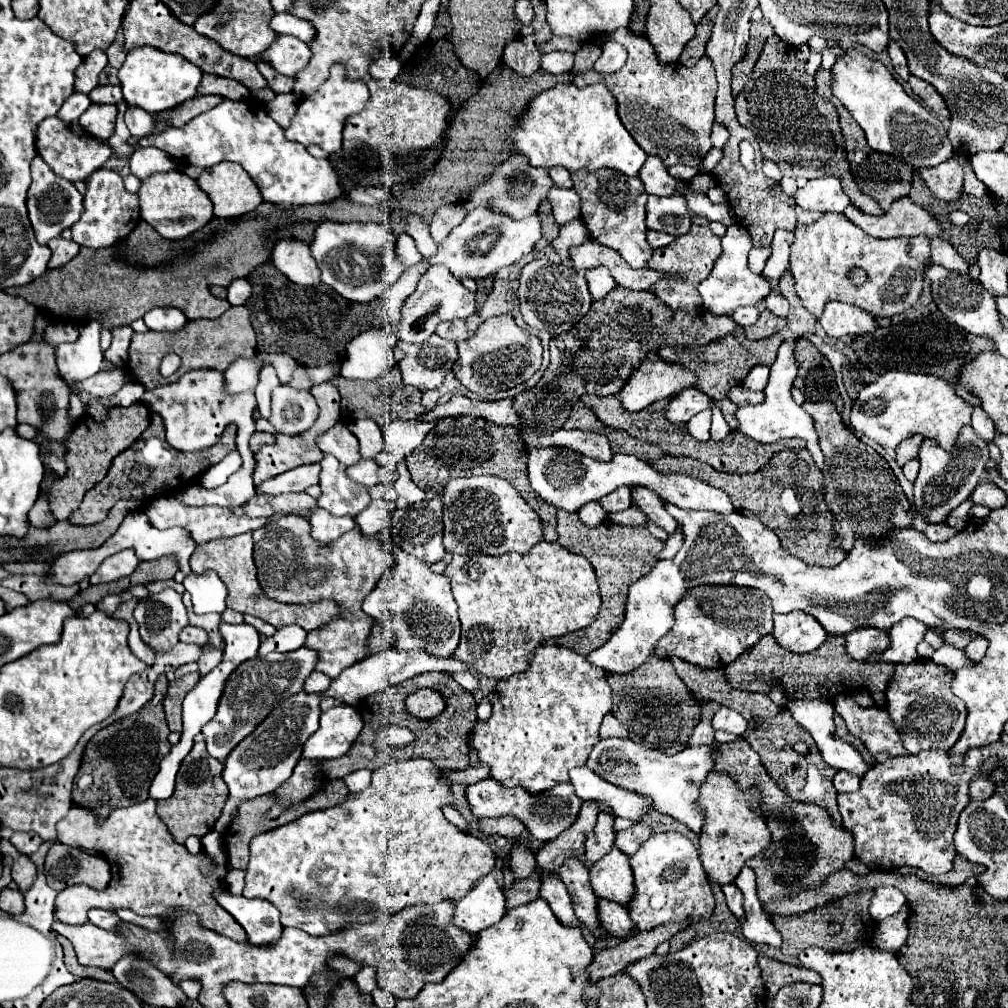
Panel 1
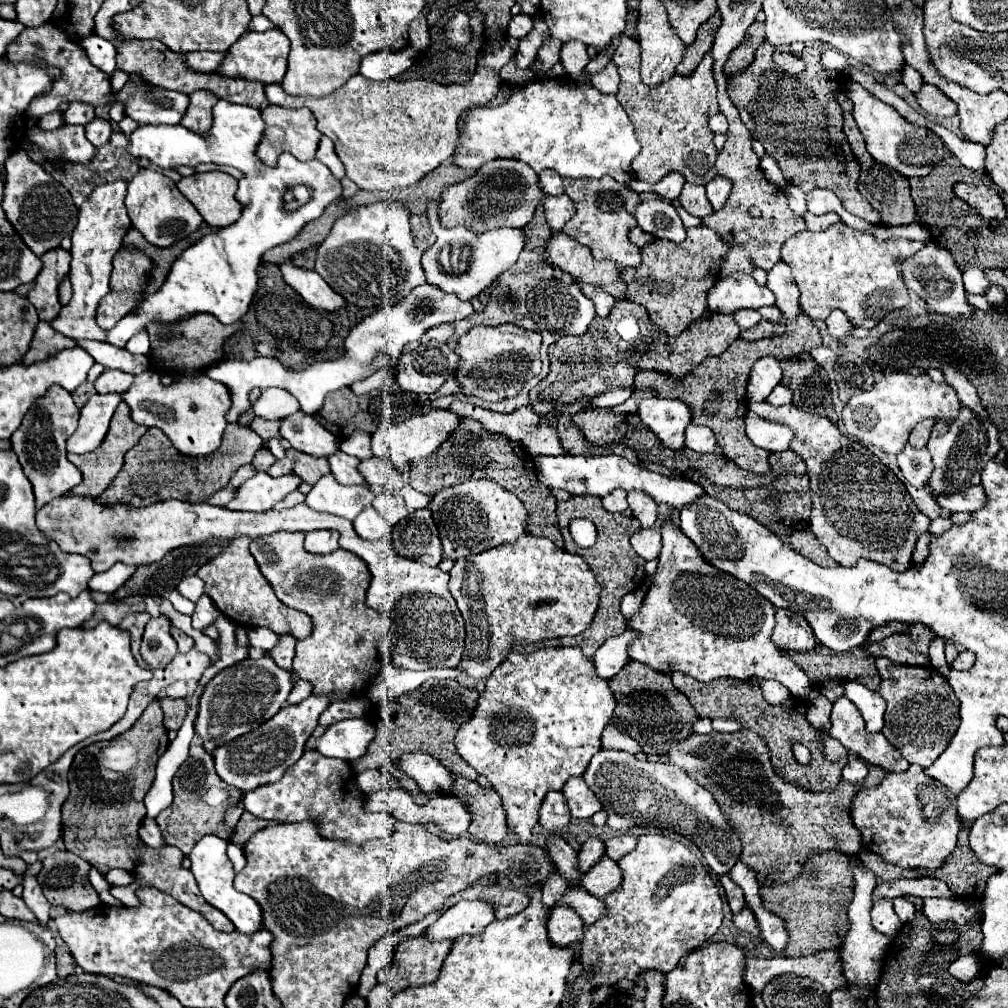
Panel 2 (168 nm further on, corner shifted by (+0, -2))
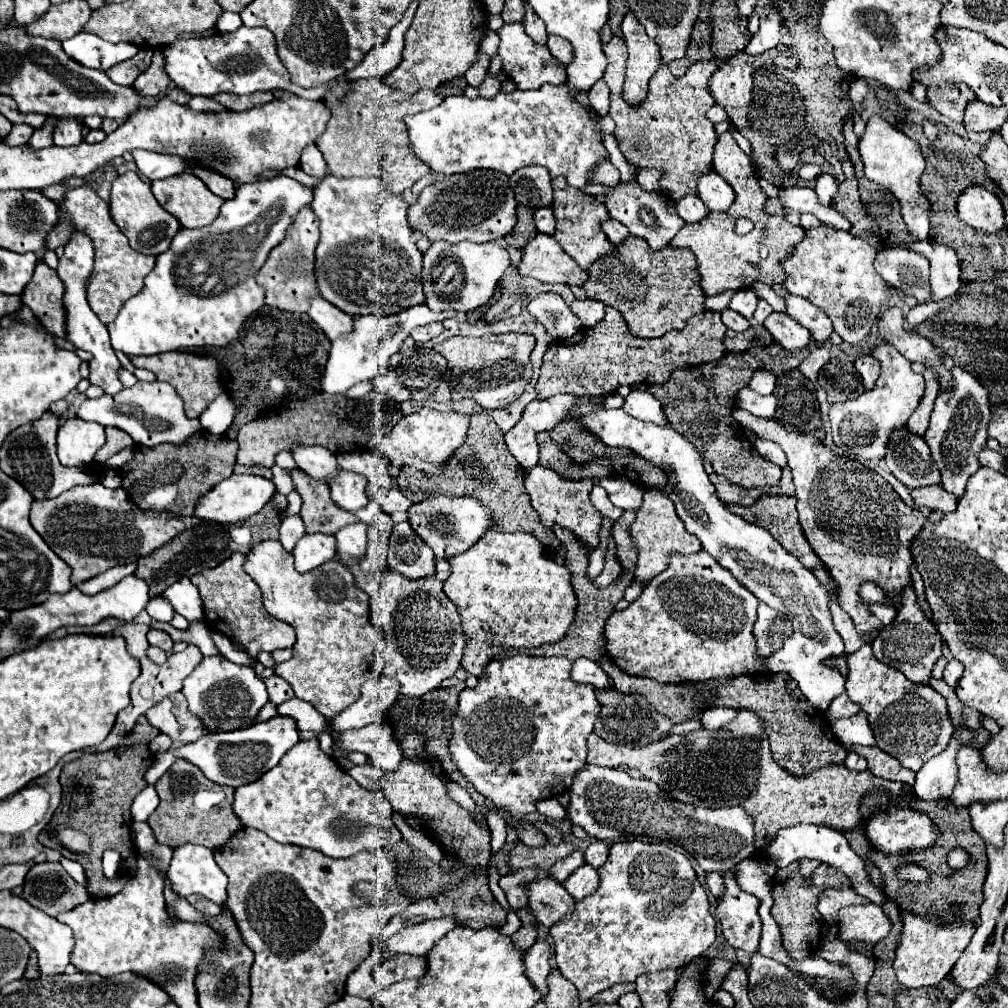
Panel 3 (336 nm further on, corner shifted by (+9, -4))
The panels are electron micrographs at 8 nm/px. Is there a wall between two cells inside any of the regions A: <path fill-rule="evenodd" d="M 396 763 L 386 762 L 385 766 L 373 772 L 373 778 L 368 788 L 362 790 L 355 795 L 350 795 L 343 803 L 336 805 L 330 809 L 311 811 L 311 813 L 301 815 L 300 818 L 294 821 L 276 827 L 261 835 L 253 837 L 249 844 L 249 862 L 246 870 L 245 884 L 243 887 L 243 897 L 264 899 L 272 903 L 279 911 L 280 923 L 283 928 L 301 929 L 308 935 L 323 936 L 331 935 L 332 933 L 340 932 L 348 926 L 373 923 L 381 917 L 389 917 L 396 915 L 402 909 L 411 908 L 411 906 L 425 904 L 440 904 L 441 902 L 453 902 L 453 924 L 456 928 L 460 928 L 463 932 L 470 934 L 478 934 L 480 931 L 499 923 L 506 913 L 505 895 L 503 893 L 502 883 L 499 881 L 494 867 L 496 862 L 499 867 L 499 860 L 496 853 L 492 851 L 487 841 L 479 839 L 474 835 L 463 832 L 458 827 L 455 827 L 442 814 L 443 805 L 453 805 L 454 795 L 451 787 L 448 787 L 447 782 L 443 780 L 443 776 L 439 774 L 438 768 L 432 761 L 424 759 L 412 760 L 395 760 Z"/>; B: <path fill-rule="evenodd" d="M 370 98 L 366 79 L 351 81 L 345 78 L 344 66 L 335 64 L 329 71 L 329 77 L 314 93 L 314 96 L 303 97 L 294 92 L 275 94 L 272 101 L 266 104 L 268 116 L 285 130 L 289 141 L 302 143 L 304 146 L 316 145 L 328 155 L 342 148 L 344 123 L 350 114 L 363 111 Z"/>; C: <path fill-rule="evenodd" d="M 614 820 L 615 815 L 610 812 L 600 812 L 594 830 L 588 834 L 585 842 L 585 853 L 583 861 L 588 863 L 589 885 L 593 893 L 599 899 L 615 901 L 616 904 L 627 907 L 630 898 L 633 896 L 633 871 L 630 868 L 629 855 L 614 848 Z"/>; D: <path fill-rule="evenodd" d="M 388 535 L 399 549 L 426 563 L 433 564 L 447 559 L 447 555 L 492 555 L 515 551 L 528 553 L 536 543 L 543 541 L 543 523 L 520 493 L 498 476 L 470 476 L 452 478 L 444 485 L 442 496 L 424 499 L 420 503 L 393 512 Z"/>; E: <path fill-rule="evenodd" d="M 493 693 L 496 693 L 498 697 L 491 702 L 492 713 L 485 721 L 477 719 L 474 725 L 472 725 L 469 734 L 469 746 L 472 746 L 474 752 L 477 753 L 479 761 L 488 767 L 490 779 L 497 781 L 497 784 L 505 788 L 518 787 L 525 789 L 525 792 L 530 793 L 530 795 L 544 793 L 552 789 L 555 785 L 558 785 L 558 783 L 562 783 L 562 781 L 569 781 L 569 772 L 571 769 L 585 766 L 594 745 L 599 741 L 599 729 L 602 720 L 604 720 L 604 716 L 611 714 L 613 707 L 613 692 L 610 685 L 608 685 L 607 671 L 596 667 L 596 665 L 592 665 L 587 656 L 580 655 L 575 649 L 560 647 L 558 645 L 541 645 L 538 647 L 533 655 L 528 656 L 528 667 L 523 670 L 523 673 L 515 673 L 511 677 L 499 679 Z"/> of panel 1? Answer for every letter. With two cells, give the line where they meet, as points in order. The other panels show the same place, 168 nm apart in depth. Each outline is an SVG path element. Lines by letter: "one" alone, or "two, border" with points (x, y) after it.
A: two, border (493, 873), (484, 875), (464, 896), (453, 902)
B: two, border (301, 98), (295, 114), (285, 130)
C: two, border (613, 848), (594, 863), (588, 865)
D: two, border (441, 496), (442, 544), (448, 554)
E: one

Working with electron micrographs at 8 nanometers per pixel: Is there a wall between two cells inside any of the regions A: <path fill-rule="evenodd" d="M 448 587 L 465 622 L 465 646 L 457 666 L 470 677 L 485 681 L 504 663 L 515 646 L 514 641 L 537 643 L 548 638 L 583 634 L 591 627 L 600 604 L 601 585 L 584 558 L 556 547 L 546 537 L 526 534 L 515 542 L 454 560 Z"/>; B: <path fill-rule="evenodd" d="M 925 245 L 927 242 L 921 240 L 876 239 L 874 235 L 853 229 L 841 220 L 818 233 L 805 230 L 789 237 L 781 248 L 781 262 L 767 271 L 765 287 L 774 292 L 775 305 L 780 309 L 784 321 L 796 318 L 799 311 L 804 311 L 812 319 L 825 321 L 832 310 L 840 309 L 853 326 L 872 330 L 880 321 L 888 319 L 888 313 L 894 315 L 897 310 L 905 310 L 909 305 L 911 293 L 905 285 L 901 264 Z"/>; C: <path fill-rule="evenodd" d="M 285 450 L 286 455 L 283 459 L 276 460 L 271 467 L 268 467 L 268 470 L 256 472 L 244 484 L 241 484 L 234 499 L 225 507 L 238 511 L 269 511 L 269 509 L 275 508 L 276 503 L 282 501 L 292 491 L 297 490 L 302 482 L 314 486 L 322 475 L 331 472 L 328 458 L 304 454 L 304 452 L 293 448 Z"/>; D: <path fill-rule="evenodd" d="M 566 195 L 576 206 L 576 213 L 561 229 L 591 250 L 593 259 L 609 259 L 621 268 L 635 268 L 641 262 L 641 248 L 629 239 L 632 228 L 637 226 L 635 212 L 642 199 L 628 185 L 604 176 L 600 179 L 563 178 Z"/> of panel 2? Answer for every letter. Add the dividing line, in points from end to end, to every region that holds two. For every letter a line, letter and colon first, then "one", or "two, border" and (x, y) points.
A: one
B: two, border (781, 260), (790, 268), (793, 281), (798, 289), (798, 303), (801, 310)
C: two, border (264, 472), (272, 476), (297, 474), (303, 481)
D: one

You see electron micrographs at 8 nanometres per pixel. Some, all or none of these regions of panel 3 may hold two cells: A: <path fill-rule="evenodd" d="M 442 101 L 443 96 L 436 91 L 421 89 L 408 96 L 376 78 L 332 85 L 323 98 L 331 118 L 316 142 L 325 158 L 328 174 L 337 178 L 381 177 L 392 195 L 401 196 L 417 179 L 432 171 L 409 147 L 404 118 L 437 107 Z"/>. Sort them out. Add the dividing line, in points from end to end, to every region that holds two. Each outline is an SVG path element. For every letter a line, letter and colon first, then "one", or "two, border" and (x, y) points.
A: one

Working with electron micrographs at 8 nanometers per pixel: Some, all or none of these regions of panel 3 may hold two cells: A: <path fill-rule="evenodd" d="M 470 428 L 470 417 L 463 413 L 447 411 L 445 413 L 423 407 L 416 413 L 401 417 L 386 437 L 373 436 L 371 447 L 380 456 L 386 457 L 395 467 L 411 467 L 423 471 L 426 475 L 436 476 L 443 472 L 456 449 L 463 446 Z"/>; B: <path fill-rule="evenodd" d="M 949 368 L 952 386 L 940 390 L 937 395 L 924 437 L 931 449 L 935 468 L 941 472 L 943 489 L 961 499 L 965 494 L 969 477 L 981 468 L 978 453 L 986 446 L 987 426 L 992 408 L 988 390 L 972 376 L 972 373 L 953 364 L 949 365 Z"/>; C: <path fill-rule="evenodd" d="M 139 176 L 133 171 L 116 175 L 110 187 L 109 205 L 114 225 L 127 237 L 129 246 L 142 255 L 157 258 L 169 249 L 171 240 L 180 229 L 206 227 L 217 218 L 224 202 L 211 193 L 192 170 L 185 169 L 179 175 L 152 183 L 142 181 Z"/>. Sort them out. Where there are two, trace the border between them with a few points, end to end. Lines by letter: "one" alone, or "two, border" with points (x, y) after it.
A: one
B: one
C: two, border (150, 183), (150, 191), (154, 198), (182, 227)

